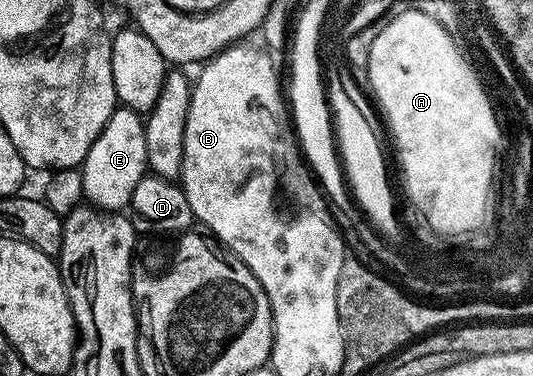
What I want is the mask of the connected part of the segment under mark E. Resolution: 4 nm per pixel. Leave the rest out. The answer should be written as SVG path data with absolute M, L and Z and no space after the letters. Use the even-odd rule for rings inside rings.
M123 105L117 106L94 145L90 145L90 153L83 161L83 198L102 211L123 212L134 193L134 185L138 185L138 181L146 174L147 166L146 137L141 112L131 111Z

